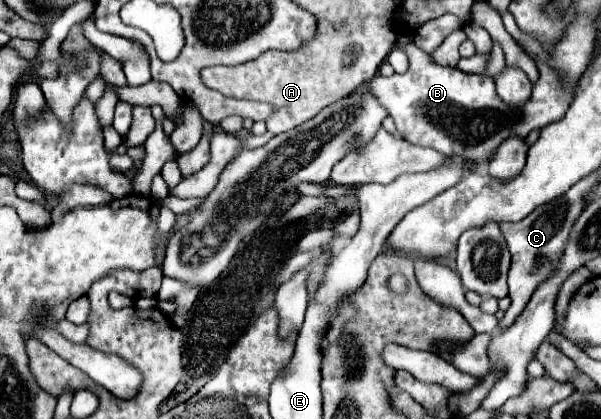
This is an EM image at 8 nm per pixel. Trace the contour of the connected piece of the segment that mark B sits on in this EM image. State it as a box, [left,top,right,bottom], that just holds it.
[371,44,575,162]

